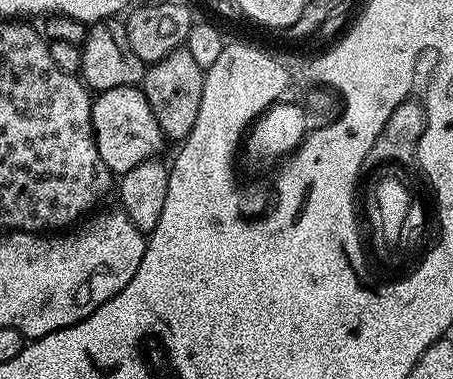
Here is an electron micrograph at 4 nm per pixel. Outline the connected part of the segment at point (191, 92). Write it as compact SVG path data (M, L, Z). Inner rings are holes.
M186 48L174 50L157 62L150 63L143 71L141 89L143 95L149 100L153 112L157 116L157 124L163 129L164 139L175 141L175 144L182 143L184 138L193 132L193 124L197 124L197 112L201 112L201 96L203 95L203 76L205 70L199 67L193 56Z

